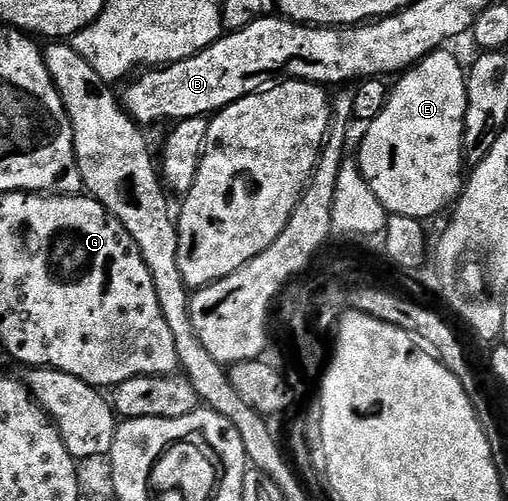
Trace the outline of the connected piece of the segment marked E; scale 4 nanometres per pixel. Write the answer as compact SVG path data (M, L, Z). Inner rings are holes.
M438 49L432 51L426 59L422 59L420 63L409 68L396 80L397 84L392 84L389 97L385 101L385 107L375 116L368 124L369 127L365 131L365 136L361 139L361 152L355 155L355 158L361 168L363 177L367 181L367 185L371 185L371 189L375 193L375 197L379 197L379 201L385 206L389 215L406 215L407 217L415 217L422 221L429 221L432 215L437 215L440 211L448 212L450 208L456 204L463 190L463 174L461 175L461 167L466 166L465 150L463 149L463 137L465 136L465 114L467 113L467 89L465 88L465 80L467 78L466 68L461 68L461 63L455 56L449 52L449 49Z

